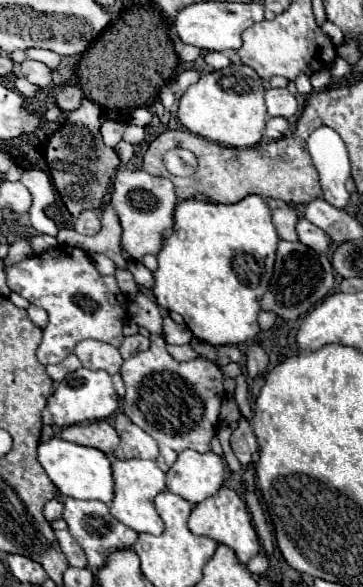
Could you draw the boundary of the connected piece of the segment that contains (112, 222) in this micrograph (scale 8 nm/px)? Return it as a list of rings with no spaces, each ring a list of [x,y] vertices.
[[[112,203],[104,205],[102,213],[102,229],[94,237],[78,235],[74,229],[62,229],[58,231],[58,243],[60,245],[72,245],[82,251],[92,251],[92,253],[104,253],[110,257],[114,263],[126,263],[124,251],[120,245],[120,235],[122,235],[122,225],[118,219],[118,213],[114,211]]]

